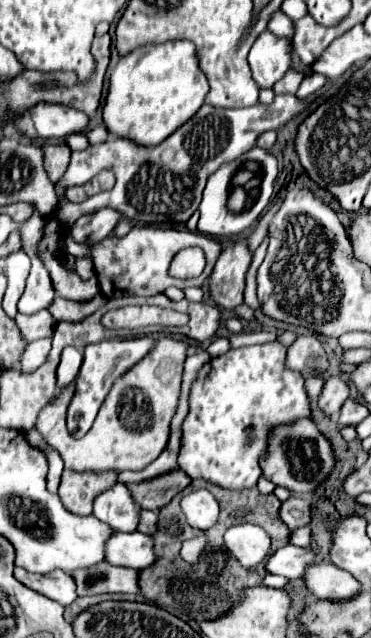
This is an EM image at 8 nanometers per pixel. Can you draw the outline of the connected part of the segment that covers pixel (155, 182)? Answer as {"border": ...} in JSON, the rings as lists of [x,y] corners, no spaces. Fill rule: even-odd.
{"border":[[[326,84],[322,90],[312,94],[308,100],[298,100],[296,96],[290,94],[276,96],[270,106],[258,102],[250,108],[226,110],[226,108],[214,108],[204,104],[196,112],[196,118],[188,120],[184,126],[180,126],[180,130],[176,130],[172,136],[168,136],[162,144],[154,148],[142,148],[130,140],[110,136],[102,144],[88,146],[86,150],[74,150],[70,154],[70,164],[64,176],[60,178],[60,182],[56,182],[56,196],[58,196],[56,218],[60,220],[60,224],[72,226],[84,214],[96,212],[100,208],[114,208],[132,222],[186,224],[188,218],[198,210],[198,204],[202,200],[202,190],[206,186],[206,178],[212,172],[216,172],[224,162],[234,162],[236,158],[240,158],[240,154],[252,150],[252,146],[256,146],[256,140],[262,132],[276,130],[286,122],[290,122],[298,112],[302,112],[308,104],[320,98],[328,90],[328,86],[330,84]],[[100,170],[112,170],[116,176],[116,184],[110,192],[100,192],[88,198],[88,202],[80,202],[80,204],[66,200],[64,196],[66,188],[88,182]]]}

